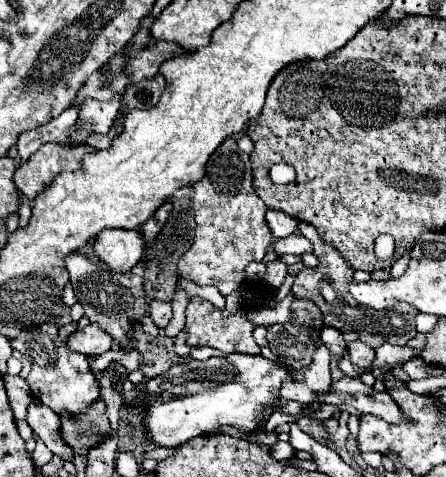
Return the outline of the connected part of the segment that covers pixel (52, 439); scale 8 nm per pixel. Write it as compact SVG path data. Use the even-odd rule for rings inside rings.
M32 401L28 407L26 421L54 455L58 455L64 461L72 461L74 453L64 443L62 433L60 433L60 417L56 417L56 413L52 413L52 409L48 409L46 405L40 405L40 401Z

